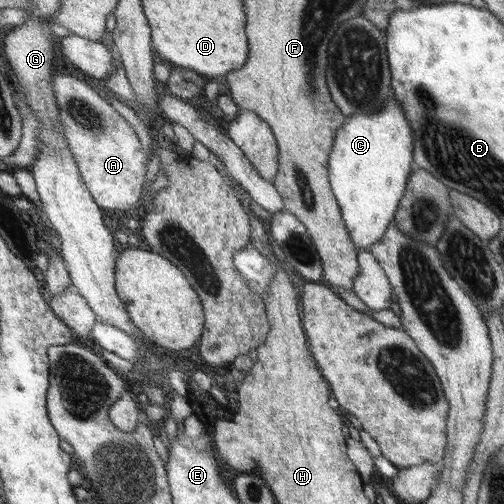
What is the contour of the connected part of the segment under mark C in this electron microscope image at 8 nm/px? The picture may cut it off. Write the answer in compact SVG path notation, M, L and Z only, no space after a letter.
M395 96L378 114L353 114L346 118L329 157L329 183L355 250L371 251L373 244L385 236L396 219L413 167L413 131Z

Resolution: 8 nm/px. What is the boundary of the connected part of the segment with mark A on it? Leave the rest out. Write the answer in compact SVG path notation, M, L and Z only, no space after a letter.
M71 74L58 75L55 77L55 89L67 139L97 203L104 209L127 213L140 206L148 158L142 154L140 140L130 122L112 106L109 97L94 90L87 79Z

